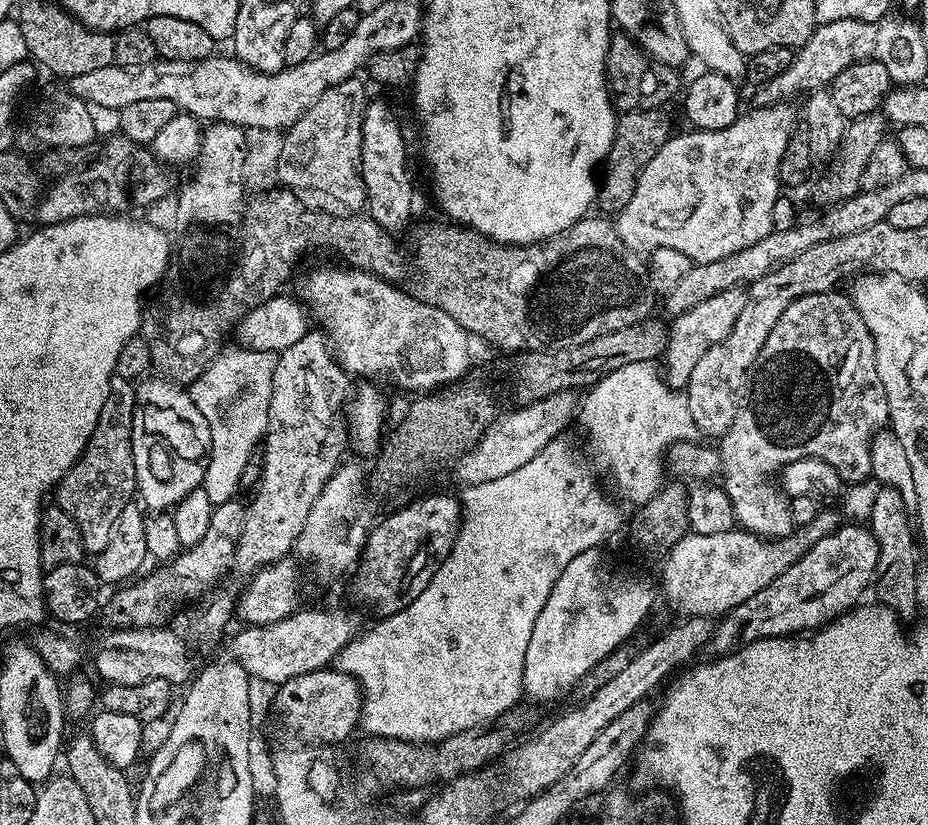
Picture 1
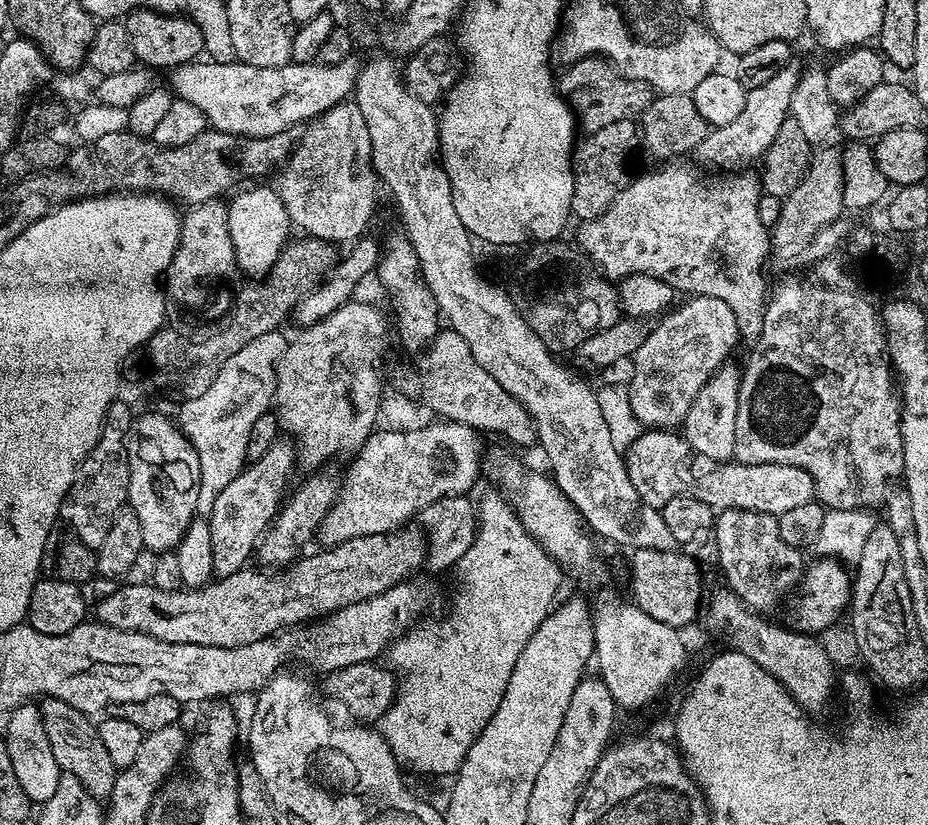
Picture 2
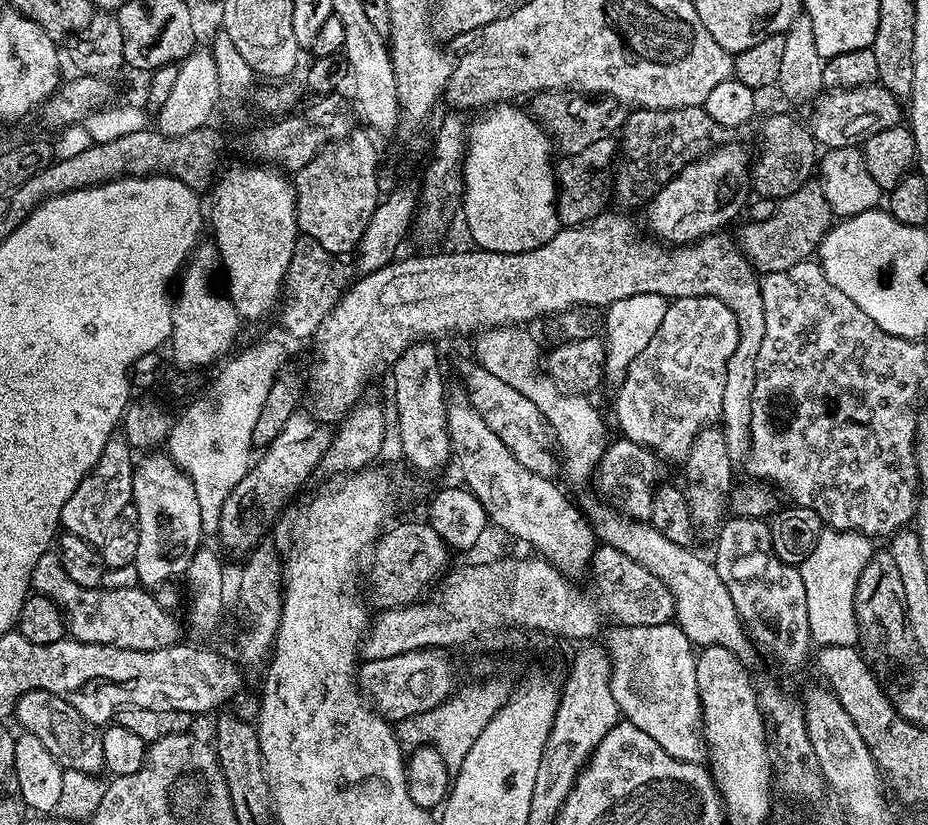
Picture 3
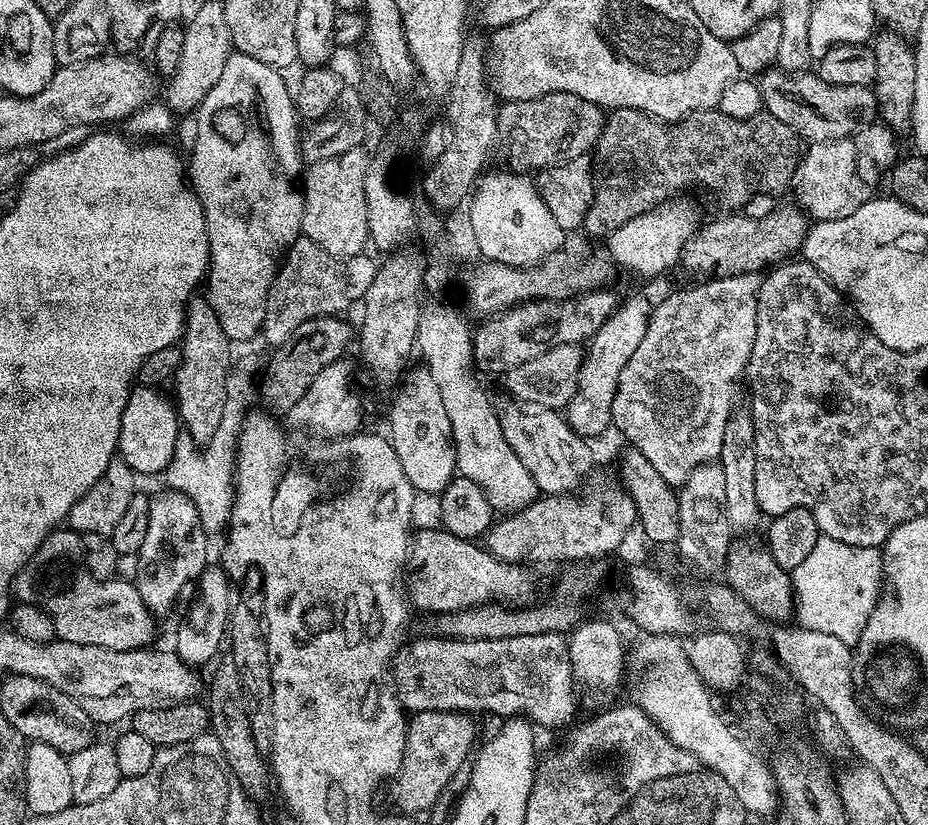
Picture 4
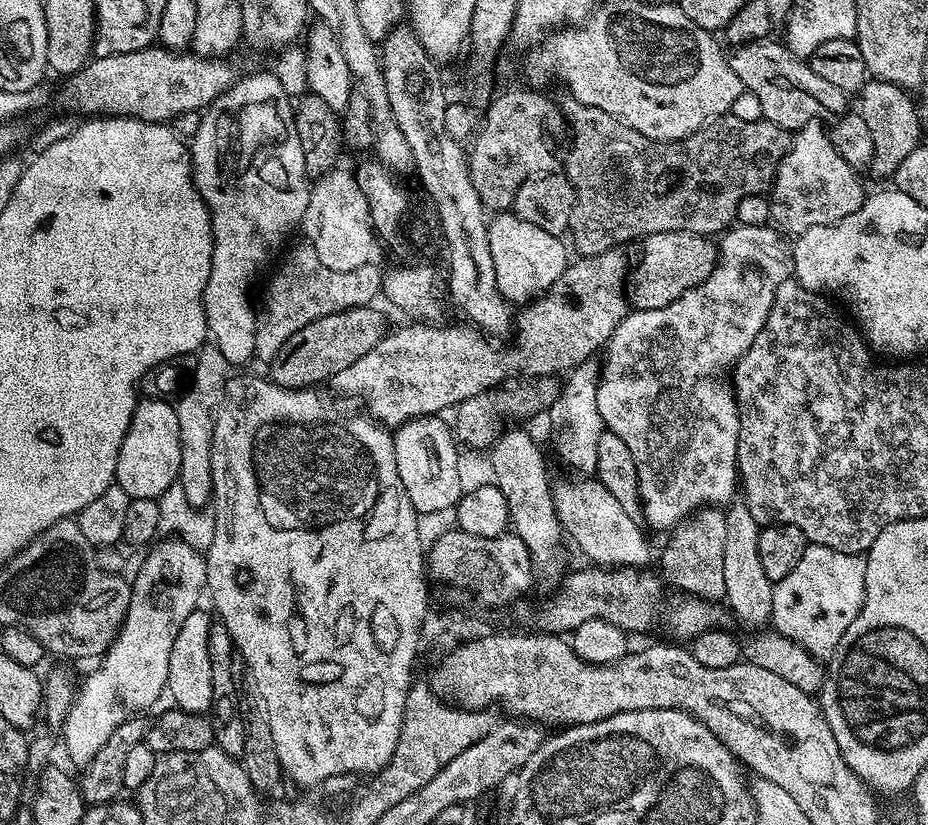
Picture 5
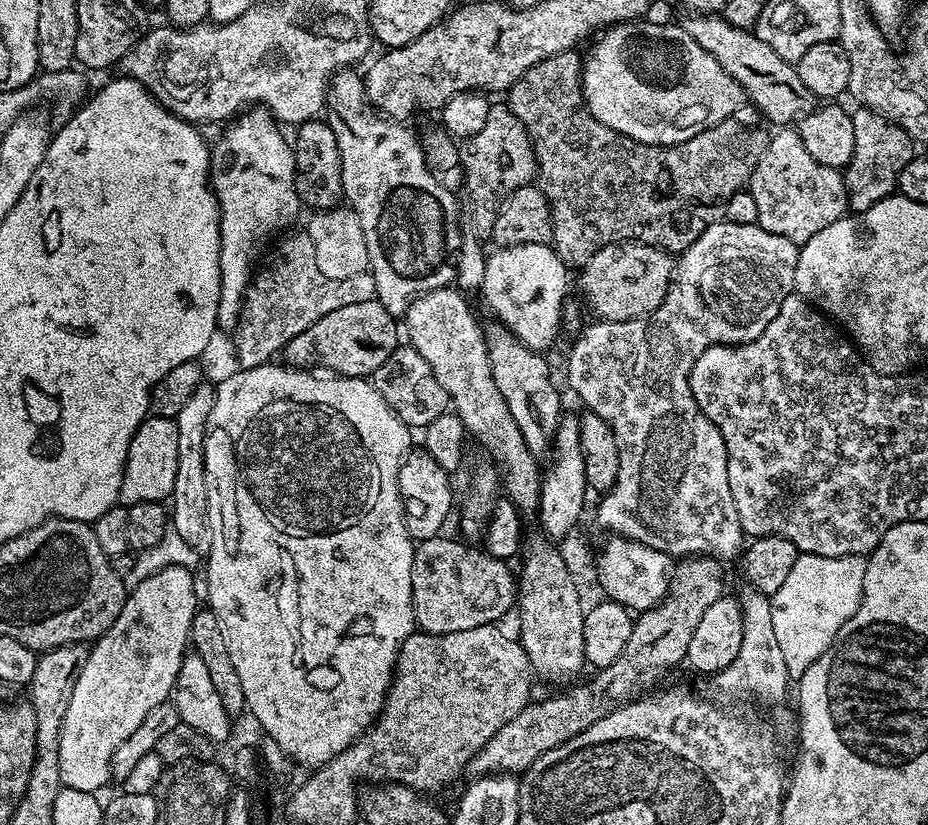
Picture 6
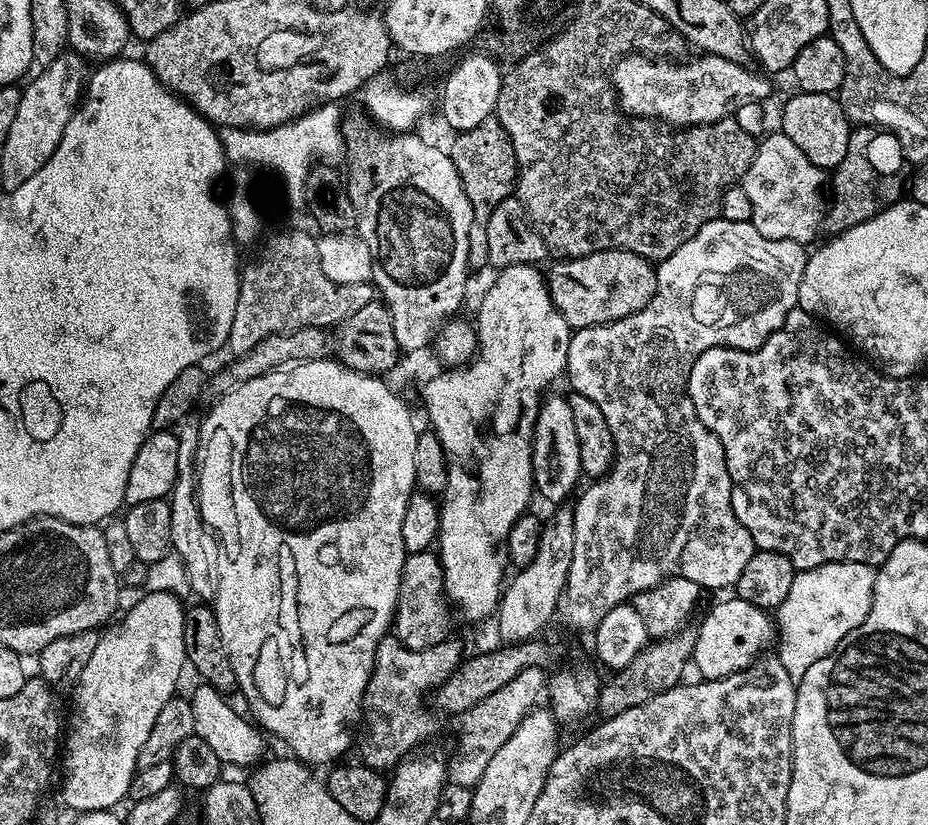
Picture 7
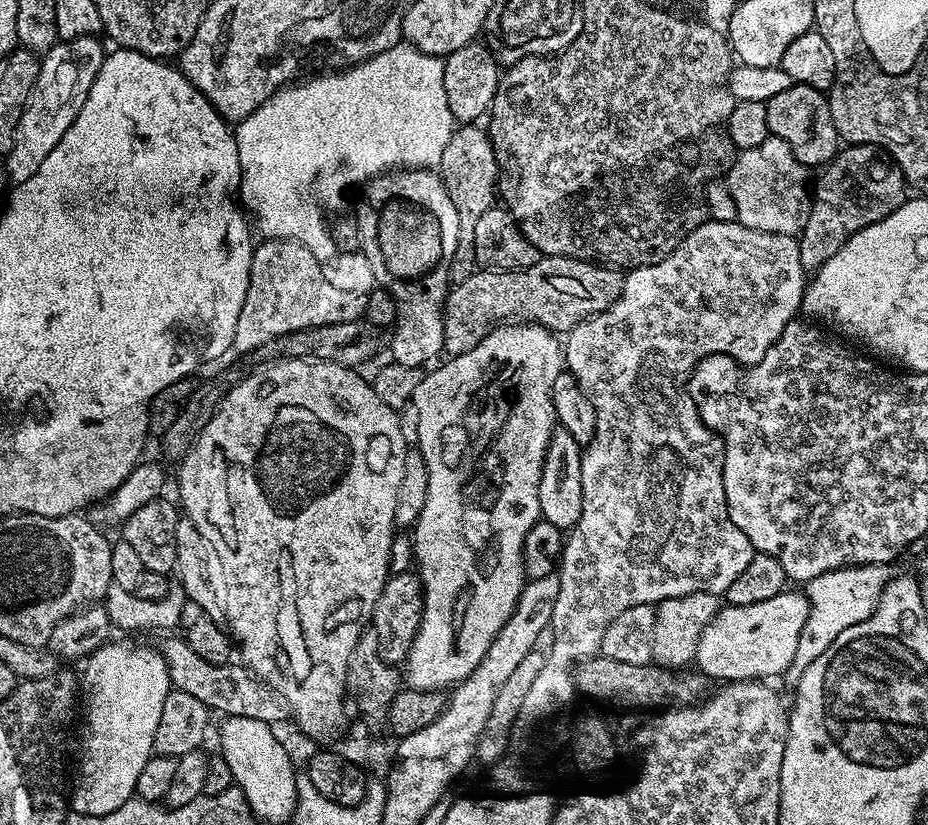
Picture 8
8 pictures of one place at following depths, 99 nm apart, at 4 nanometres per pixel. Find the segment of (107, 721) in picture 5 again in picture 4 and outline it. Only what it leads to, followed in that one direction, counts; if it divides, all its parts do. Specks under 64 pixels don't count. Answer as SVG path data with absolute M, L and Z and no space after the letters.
M165 490L161 496L153 495L150 506L150 526L146 526L146 538L138 553L137 576L134 581L142 602L154 614L168 612L180 591L188 583L199 581L205 568L209 567L208 540L194 502L183 492Z

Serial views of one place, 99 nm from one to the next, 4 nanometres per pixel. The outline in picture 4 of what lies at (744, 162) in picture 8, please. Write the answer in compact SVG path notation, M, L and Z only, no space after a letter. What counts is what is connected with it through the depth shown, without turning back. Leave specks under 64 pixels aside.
M817 140L803 149L794 181L795 203L813 221L846 218L870 199L870 186L858 175L852 140Z

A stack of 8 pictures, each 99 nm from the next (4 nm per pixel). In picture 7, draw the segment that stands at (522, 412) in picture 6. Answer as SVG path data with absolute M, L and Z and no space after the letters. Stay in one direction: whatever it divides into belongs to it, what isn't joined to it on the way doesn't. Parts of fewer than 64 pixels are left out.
M545 395L536 410L536 420L532 423L532 483L535 491L539 499L541 496L549 500L552 506L560 506L567 501L564 499L568 495L571 497L577 491L576 483L579 480L582 480L582 473L574 414L570 414L570 406L563 395Z

